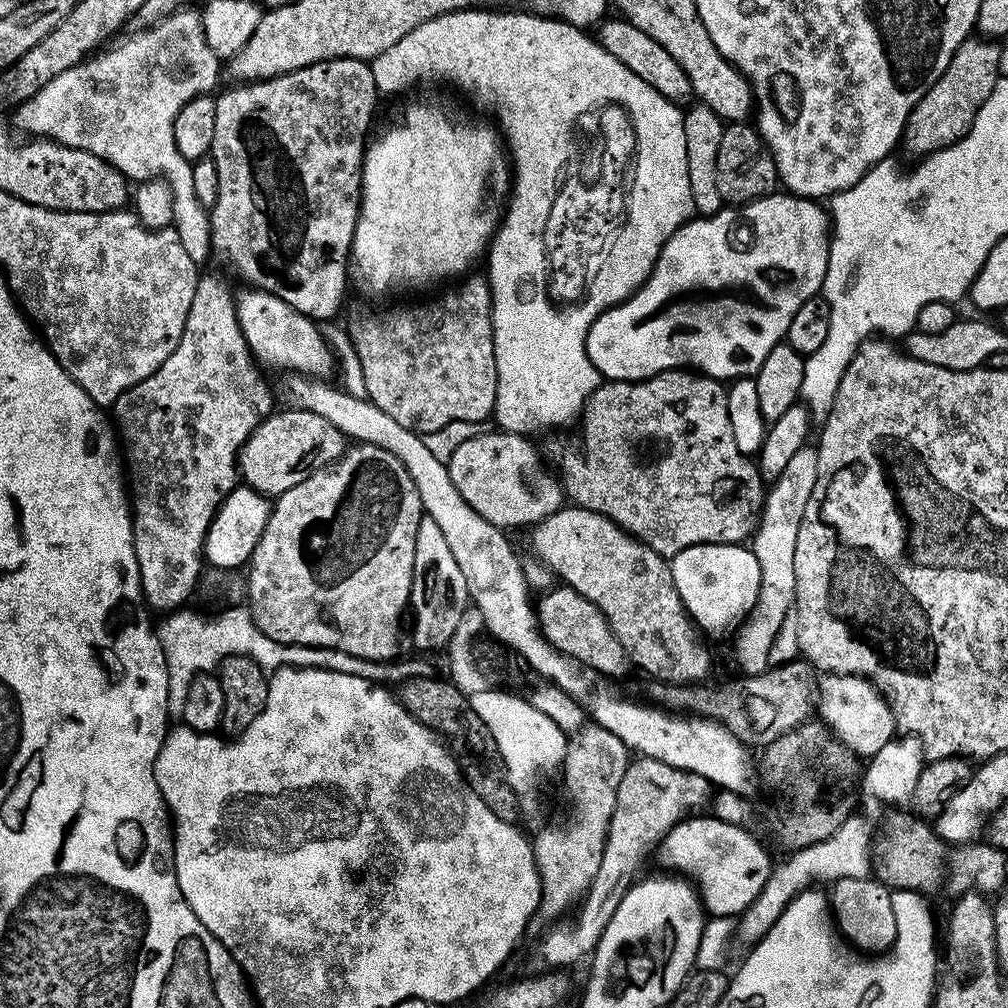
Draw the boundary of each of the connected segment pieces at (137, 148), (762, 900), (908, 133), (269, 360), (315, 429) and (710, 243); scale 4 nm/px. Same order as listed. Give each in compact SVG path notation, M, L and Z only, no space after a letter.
M185 6L151 28L132 35L136 36L121 44L113 43L104 50L109 52L101 51L81 60L70 70L62 70L58 78L46 82L46 86L42 86L42 90L35 92L25 104L17 104L11 113L12 120L29 137L55 140L57 144L81 148L101 156L129 181L164 180L170 186L172 195L171 228L178 234L192 261L200 266L212 248L212 217L194 190L193 161L184 158L175 146L174 120L179 111L196 96L207 96L217 91L216 83L220 80L220 74L222 78L222 60L214 54L214 50L210 50L201 13L197 9L195 12L191 6Z
M853 814L847 822L830 838L814 842L802 850L792 852L789 860L784 860L773 867L766 886L762 888L758 899L741 913L736 924L736 940L747 946L755 946L782 914L782 910L791 902L798 892L805 891L815 880L863 880L873 871L874 860L870 853L874 848L872 820L868 816Z
M969 38L954 50L954 58L950 58L950 66L922 94L922 98L910 110L910 118L904 127L902 148L915 158L923 158L958 142L970 130L978 110L990 98L996 81L1000 76L998 58L1000 44L988 38Z
M251 286L245 289L245 292L237 291L234 296L236 317L253 357L261 365L285 368L288 374L311 378L330 377L332 348L327 338L320 333L321 325L311 316L303 316L297 308L290 306L290 302L282 302L282 298L274 294Z
M298 408L273 411L248 436L237 456L237 469L247 487L275 498L304 482L310 474L343 456L348 440L324 416Z
M773 194L771 196L763 196L760 200L752 200L750 203L743 206L725 206L720 209L714 216L700 216L699 218L693 218L688 221L687 224L674 234L667 242L662 246L662 250L658 254L656 259L656 265L652 268L652 273L644 279L644 284L640 287L634 295L628 297L626 300L620 301L612 308L606 309L604 313L594 323L588 327L588 337L584 339L584 345L588 351L588 357L590 362L594 362L594 366L599 370L601 377L605 381L609 380L646 380L649 376L657 376L660 372L671 372L673 370L692 370L695 369L697 373L705 376L711 376L713 380L719 380L721 382L731 382L733 380L741 380L743 376L755 377L759 372L762 362L766 362L766 354L770 354L770 350L774 350L774 346L781 343L785 339L787 334L787 328L790 326L790 322L794 319L794 314L797 314L801 309L802 304L808 299L815 297L817 293L823 289L824 279L826 278L826 266L828 265L828 242L830 239L830 216L827 211L824 212L819 208L817 201L812 198L805 198L802 196L793 196L791 194Z

